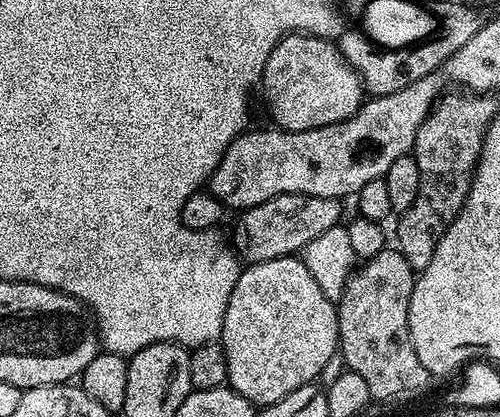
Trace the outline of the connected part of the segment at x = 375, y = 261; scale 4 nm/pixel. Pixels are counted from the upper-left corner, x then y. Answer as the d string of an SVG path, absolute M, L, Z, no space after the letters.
M386 249L374 257L363 260L353 270L346 281L344 296L338 300L336 316L340 330L339 358L344 358L343 366L349 371L358 373L362 381L366 381L366 389L370 389L372 399L396 399L407 391L420 391L430 382L426 365L418 361L418 353L414 353L414 345L410 341L408 314L410 313L410 293L414 293L417 272L413 271L410 261L402 257L395 249Z

